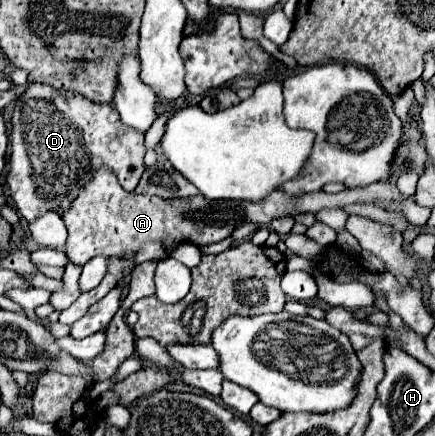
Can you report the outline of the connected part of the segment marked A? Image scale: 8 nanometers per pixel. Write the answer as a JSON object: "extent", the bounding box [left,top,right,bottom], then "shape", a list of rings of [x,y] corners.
{"extent":[63,166,403,266],"shape":[[[101,166],[93,174],[93,178],[79,190],[75,200],[71,202],[69,210],[63,214],[65,226],[69,230],[67,236],[67,256],[71,262],[83,266],[95,256],[121,256],[131,258],[137,264],[149,262],[149,260],[163,260],[171,254],[171,250],[181,242],[193,242],[193,244],[211,244],[219,242],[231,232],[241,226],[243,222],[253,224],[269,224],[275,218],[287,216],[289,212],[317,212],[323,208],[341,208],[355,202],[369,202],[373,200],[397,200],[403,196],[399,194],[395,184],[389,182],[377,182],[369,184],[365,188],[345,188],[339,194],[327,194],[327,192],[311,192],[303,194],[297,200],[287,198],[285,194],[269,194],[265,202],[229,202],[229,200],[207,200],[205,196],[197,194],[191,198],[175,198],[175,200],[163,200],[159,196],[139,196],[135,192],[125,192],[121,184],[117,182],[115,174]]]}

